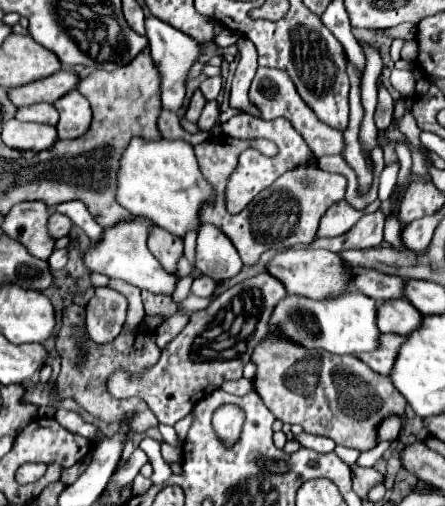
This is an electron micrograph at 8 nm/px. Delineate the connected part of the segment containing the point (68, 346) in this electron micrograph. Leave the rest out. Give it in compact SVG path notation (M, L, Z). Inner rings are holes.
M72 304L64 310L62 328L56 334L56 350L62 356L62 370L56 378L56 388L52 390L54 396L60 398L74 398L88 414L92 414L98 420L104 422L124 422L128 420L130 432L147 431L149 428L157 427L159 422L149 409L147 404L138 397L127 399L116 399L106 392L106 378L118 368L130 368L134 372L144 370L146 366L152 366L160 358L160 348L132 348L132 332L122 330L112 342L108 344L96 344L84 334L84 306ZM134 414L134 416L128 416Z

